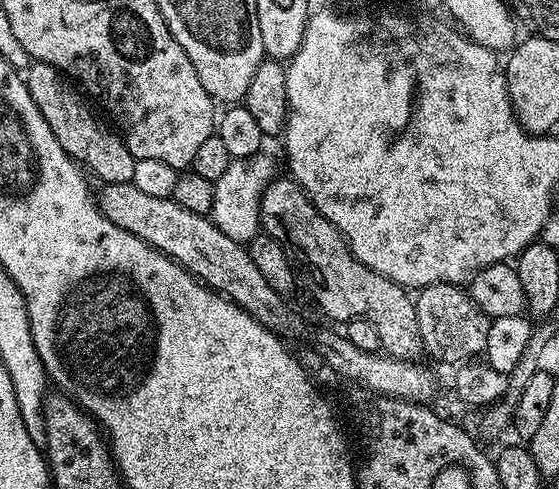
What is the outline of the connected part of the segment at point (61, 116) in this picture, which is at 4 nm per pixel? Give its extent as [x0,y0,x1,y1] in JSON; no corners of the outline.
[24,61,136,184]

